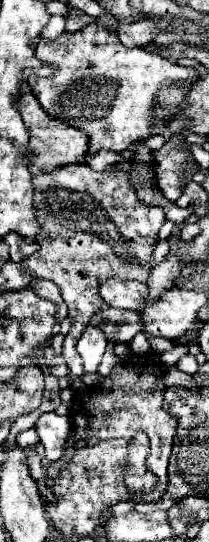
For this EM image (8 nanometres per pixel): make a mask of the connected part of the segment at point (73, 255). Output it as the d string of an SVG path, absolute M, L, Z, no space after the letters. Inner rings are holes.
M72 163L72 165L64 165L52 173L40 173L32 177L32 185L34 185L34 209L36 209L36 219L40 225L40 233L36 235L36 243L42 241L62 241L62 253L58 253L58 269L54 269L54 273L58 273L58 281L56 285L62 289L62 297L64 303L68 305L68 319L72 323L70 333L64 337L64 349L62 349L62 357L70 369L70 373L75 376L76 380L84 375L82 369L82 359L76 347L78 341L78 333L90 323L92 315L100 311L103 300L98 293L98 287L114 277L114 279L138 279L142 283L148 282L150 275L150 262L153 250L158 241L158 233L162 227L164 219L164 211L160 207L150 207L144 201L140 201L136 192L128 179L128 173L120 171L118 165L108 167L106 171L98 173L92 171L86 163ZM90 179L106 179L110 183L100 183L100 191L98 191L98 183L90 183Z

